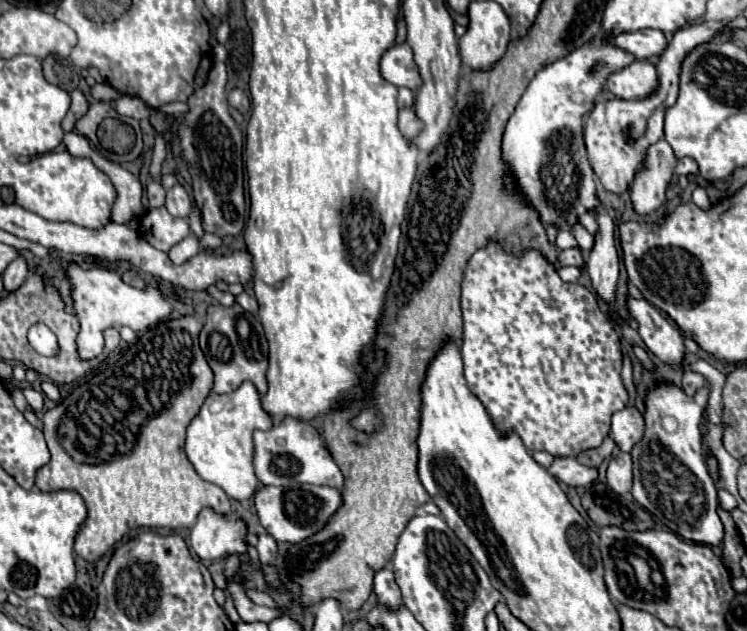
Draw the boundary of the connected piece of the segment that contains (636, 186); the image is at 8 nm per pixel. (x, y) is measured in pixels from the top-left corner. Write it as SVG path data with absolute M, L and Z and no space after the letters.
M661 139L647 151L645 167L631 185L631 205L637 215L651 215L665 203L665 189L673 177L677 157L671 145Z

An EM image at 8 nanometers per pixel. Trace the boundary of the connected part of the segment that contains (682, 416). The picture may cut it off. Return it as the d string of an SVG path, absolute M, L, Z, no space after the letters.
M657 381L655 387L647 391L643 415L645 433L643 439L631 449L631 495L639 505L643 505L683 539L703 545L719 545L723 539L723 523L717 515L717 489L703 461L699 431L707 395L707 385L701 387L695 397L687 397L683 389L669 381Z

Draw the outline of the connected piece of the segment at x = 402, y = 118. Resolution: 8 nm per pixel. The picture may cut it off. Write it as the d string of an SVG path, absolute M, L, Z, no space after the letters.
M401 109L399 111L399 131L403 133L403 137L413 139L421 131L421 127L423 127L423 123L419 123L413 109Z

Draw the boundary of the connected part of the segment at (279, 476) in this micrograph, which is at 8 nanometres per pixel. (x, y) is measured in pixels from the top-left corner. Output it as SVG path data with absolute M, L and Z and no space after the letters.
M287 417L283 423L273 425L269 431L253 433L253 469L263 485L287 485L287 483L311 483L343 487L343 475L325 447L323 437L307 423Z

